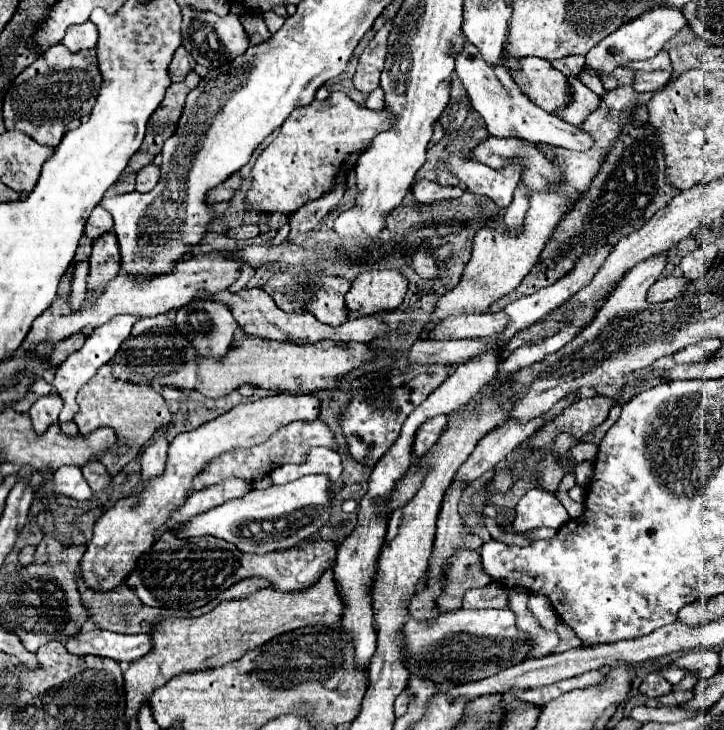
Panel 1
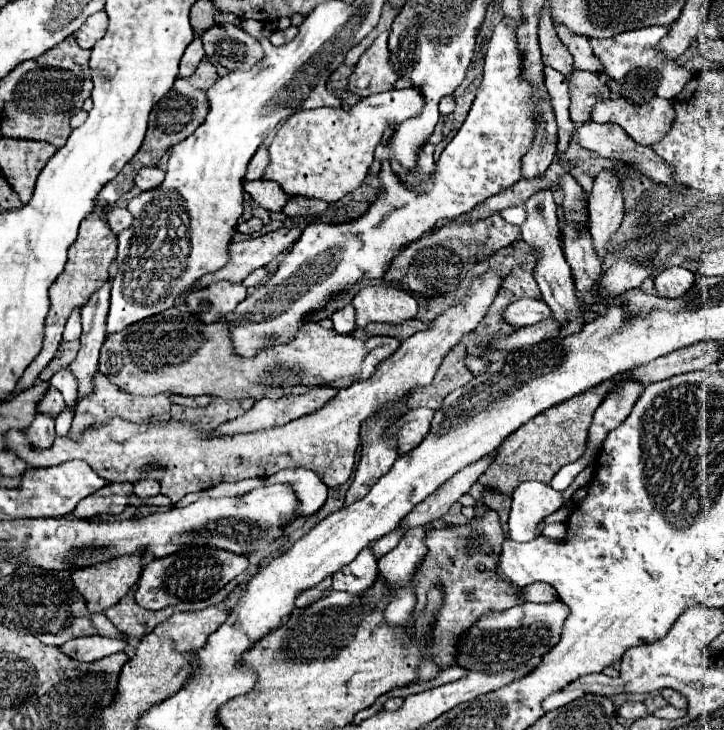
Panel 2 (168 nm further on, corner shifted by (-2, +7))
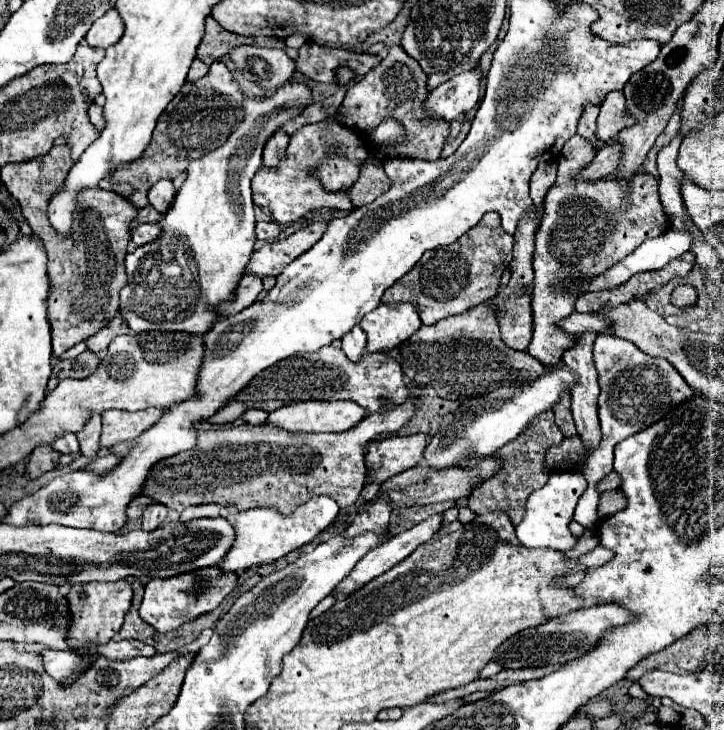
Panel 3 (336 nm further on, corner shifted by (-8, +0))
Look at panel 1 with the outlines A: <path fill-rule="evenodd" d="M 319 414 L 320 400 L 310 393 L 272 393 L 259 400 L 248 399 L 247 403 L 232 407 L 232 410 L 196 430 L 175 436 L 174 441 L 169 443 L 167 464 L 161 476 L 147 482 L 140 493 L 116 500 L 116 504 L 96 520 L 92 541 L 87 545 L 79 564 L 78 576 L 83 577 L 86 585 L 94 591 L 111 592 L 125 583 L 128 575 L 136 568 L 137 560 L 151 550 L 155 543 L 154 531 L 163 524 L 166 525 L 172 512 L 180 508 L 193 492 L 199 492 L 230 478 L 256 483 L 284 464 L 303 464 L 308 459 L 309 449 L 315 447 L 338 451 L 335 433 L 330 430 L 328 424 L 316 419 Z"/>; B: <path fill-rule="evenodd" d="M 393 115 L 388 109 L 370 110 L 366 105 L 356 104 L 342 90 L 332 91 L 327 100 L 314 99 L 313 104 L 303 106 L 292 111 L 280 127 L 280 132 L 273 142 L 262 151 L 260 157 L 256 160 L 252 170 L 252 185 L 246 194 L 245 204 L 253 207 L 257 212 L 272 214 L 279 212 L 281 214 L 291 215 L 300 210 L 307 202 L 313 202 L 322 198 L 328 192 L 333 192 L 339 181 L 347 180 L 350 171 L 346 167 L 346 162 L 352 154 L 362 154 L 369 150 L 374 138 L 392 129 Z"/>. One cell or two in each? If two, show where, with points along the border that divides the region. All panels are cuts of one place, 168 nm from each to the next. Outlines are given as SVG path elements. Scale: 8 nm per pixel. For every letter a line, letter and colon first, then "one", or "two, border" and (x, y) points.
A: two, border (316, 419), (291, 421), (264, 441), (218, 455), (193, 479), (189, 494)
B: one

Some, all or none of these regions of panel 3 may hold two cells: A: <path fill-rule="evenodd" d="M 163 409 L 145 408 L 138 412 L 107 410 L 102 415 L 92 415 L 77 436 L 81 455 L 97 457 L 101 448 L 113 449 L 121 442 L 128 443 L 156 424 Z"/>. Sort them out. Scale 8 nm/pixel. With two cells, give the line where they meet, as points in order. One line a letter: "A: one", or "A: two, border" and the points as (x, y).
A: two, border (101, 415), (99, 439), (101, 447)

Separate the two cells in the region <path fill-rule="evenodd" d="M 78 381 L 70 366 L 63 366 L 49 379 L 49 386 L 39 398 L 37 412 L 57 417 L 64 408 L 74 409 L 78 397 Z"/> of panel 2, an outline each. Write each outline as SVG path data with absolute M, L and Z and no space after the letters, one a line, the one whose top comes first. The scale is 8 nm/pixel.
M63 366L54 376L49 379L49 384L56 387L62 393L67 408L74 409L77 404L78 397L78 381L74 376L70 366Z
M49 384L43 397L39 398L37 412L48 413L52 417L57 417L61 411L67 408L62 393L56 387Z

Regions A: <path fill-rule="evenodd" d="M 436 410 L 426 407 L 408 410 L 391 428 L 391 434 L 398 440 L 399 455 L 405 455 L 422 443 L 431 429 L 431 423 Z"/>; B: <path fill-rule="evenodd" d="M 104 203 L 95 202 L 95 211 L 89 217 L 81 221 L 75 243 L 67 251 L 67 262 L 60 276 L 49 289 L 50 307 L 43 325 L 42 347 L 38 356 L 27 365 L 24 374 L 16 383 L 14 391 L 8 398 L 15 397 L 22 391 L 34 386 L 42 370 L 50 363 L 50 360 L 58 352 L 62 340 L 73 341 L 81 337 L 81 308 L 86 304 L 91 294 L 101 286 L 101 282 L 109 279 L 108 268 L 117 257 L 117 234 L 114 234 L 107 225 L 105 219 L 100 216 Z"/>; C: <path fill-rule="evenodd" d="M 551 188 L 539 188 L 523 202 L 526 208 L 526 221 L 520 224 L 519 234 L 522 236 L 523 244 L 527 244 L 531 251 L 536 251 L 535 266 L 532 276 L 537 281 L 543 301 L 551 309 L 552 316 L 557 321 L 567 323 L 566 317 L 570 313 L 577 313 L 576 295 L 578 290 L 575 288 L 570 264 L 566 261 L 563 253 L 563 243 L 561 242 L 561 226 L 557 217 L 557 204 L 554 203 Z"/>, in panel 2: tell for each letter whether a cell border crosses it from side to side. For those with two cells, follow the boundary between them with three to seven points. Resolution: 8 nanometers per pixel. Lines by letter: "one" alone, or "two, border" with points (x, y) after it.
A: one
B: two, border (80, 308), (75, 307), (69, 313), (62, 331), (63, 339)
C: one

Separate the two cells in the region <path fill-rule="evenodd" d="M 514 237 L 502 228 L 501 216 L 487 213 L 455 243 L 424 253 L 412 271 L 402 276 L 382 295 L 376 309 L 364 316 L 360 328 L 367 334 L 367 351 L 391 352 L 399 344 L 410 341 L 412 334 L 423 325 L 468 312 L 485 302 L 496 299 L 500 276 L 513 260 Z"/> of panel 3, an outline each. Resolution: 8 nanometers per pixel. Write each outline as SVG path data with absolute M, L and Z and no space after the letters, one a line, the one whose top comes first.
M496 212L487 213L455 243L424 253L412 271L384 291L381 303L410 303L423 325L434 325L449 316L492 302L501 286L500 276L512 263L513 247L514 237L502 228L501 216Z
M380 303L376 309L369 312L367 316L364 316L359 325L367 334L367 351L376 353L382 351L391 352L392 349L397 348L399 344L412 340L414 337L410 336L412 336L416 330L418 330L418 332L422 330L423 322L410 303Z

